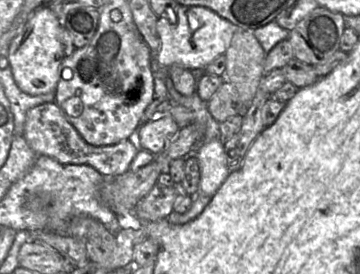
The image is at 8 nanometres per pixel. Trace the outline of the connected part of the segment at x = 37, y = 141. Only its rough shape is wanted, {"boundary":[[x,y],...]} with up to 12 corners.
{"boundary":[[55,102],[27,111],[23,137],[37,155],[129,171],[130,139],[88,144]]}

